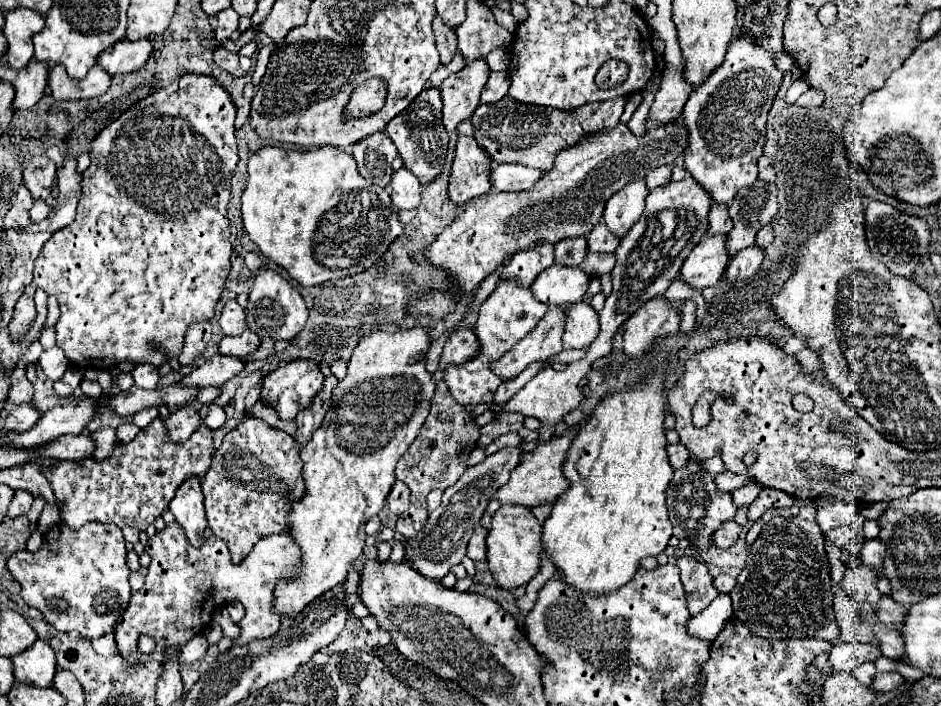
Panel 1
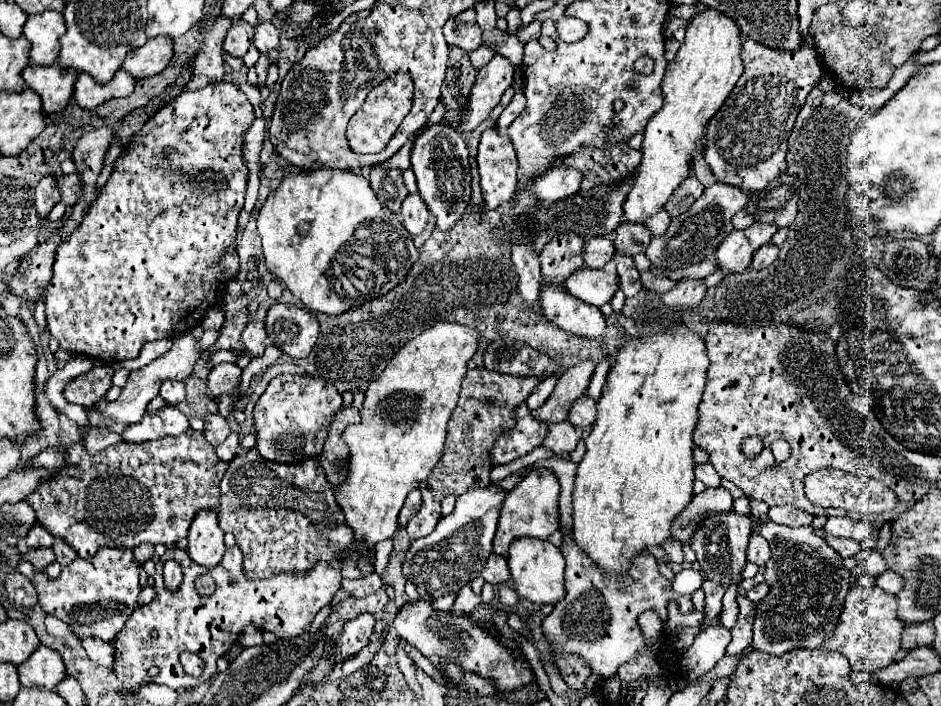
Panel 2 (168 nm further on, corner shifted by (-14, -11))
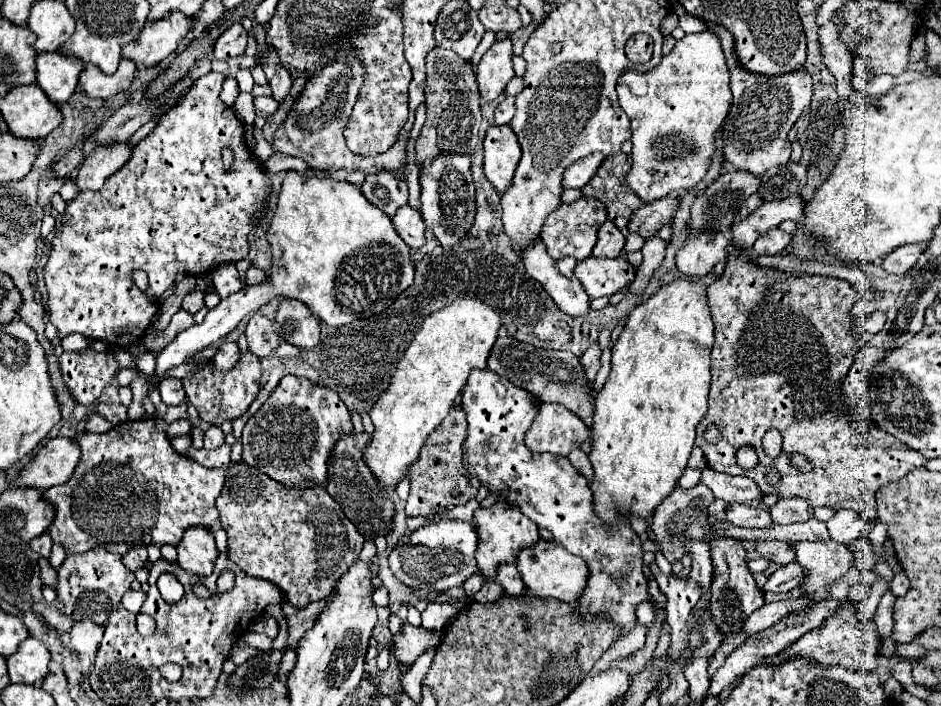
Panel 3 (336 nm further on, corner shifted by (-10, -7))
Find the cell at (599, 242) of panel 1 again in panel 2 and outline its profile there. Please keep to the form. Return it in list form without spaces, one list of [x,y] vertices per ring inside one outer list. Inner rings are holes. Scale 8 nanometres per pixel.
[[[621,223],[613,233],[615,253],[619,255],[637,255],[645,253],[651,239],[651,231],[639,223]]]

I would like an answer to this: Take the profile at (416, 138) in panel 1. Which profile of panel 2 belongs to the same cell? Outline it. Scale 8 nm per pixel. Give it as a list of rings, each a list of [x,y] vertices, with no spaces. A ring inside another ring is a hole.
[[[435,123],[423,127],[413,141],[411,167],[417,177],[419,195],[435,215],[435,225],[447,231],[463,215],[471,197],[471,175],[469,175],[469,153],[461,133],[451,123]]]

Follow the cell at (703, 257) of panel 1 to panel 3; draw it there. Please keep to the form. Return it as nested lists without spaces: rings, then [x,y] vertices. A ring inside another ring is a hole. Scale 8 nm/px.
[[[789,195],[787,199],[775,199],[769,203],[763,203],[759,209],[755,209],[747,219],[741,219],[733,223],[733,245],[741,249],[751,249],[753,243],[767,233],[769,229],[777,227],[781,221],[791,219],[799,221],[803,217],[803,201],[799,195]]]

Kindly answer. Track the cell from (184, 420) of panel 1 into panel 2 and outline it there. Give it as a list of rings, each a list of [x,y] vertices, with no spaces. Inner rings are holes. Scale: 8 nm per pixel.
[[[205,415],[203,417],[203,423],[205,423],[205,429],[203,429],[203,435],[205,435],[205,439],[213,445],[213,447],[217,447],[217,445],[221,445],[223,441],[225,441],[225,437],[229,435],[229,425],[227,425],[227,421],[221,417],[221,415]]]

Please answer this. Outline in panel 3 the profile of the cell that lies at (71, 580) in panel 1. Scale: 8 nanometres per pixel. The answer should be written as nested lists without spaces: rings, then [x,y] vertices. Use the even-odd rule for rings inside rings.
[[[95,547],[87,553],[67,553],[67,559],[59,567],[59,579],[57,579],[57,599],[65,603],[65,615],[71,619],[89,619],[97,625],[105,625],[109,615],[119,609],[121,597],[125,591],[129,591],[131,581],[135,575],[121,563],[119,555],[113,555],[109,551],[103,551],[103,547]]]

